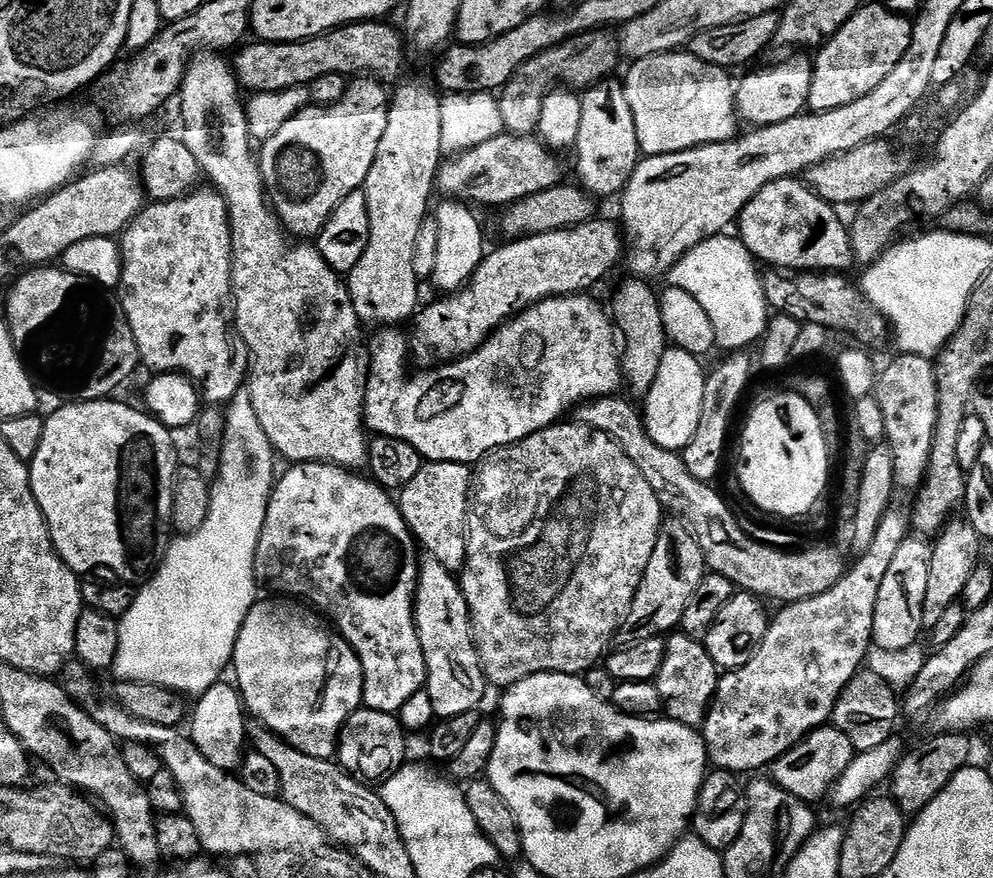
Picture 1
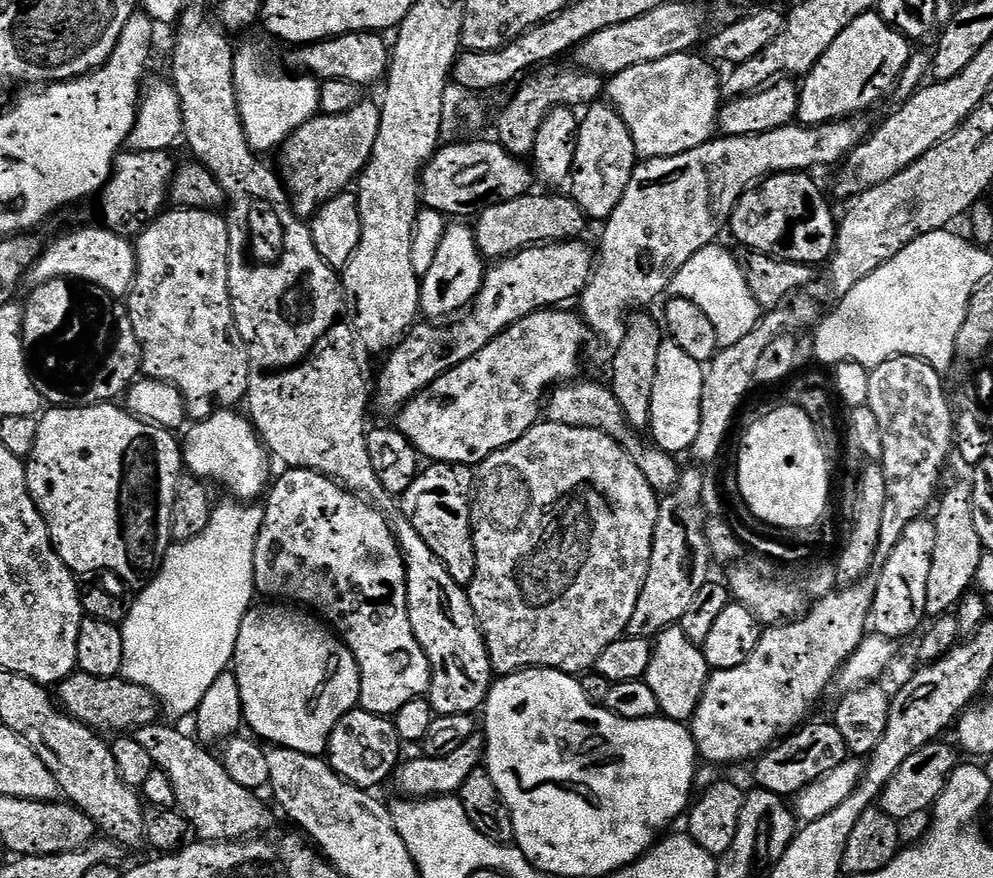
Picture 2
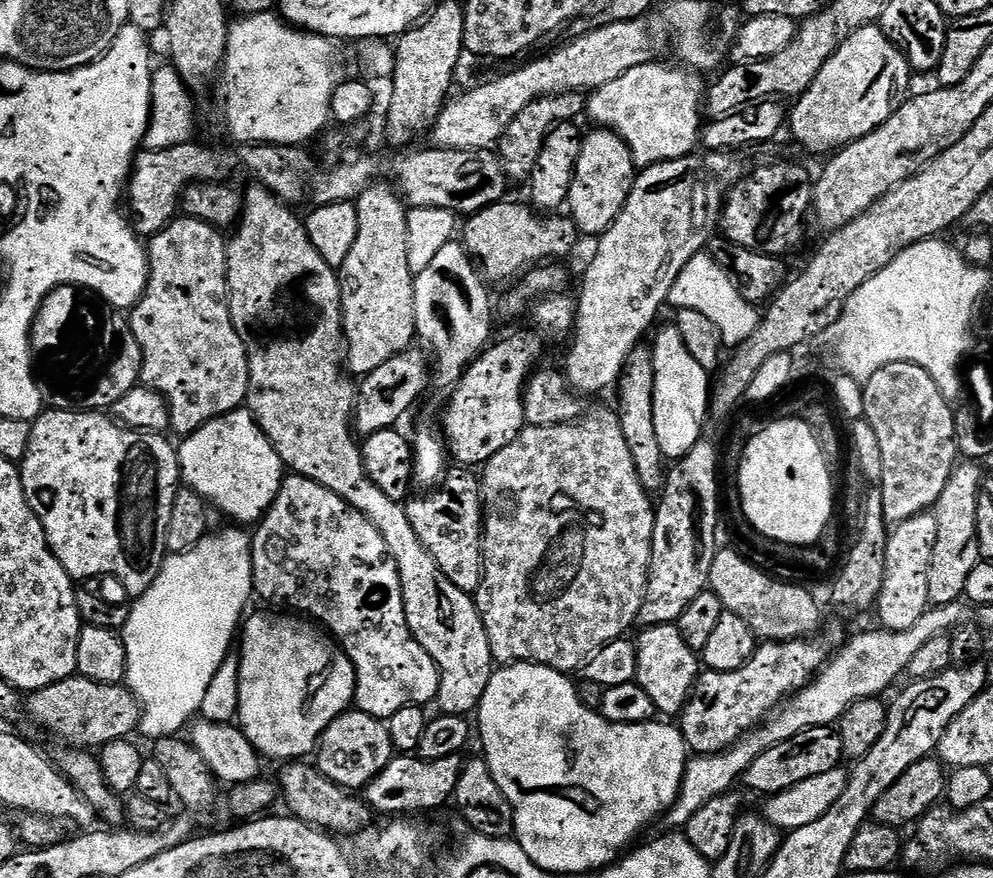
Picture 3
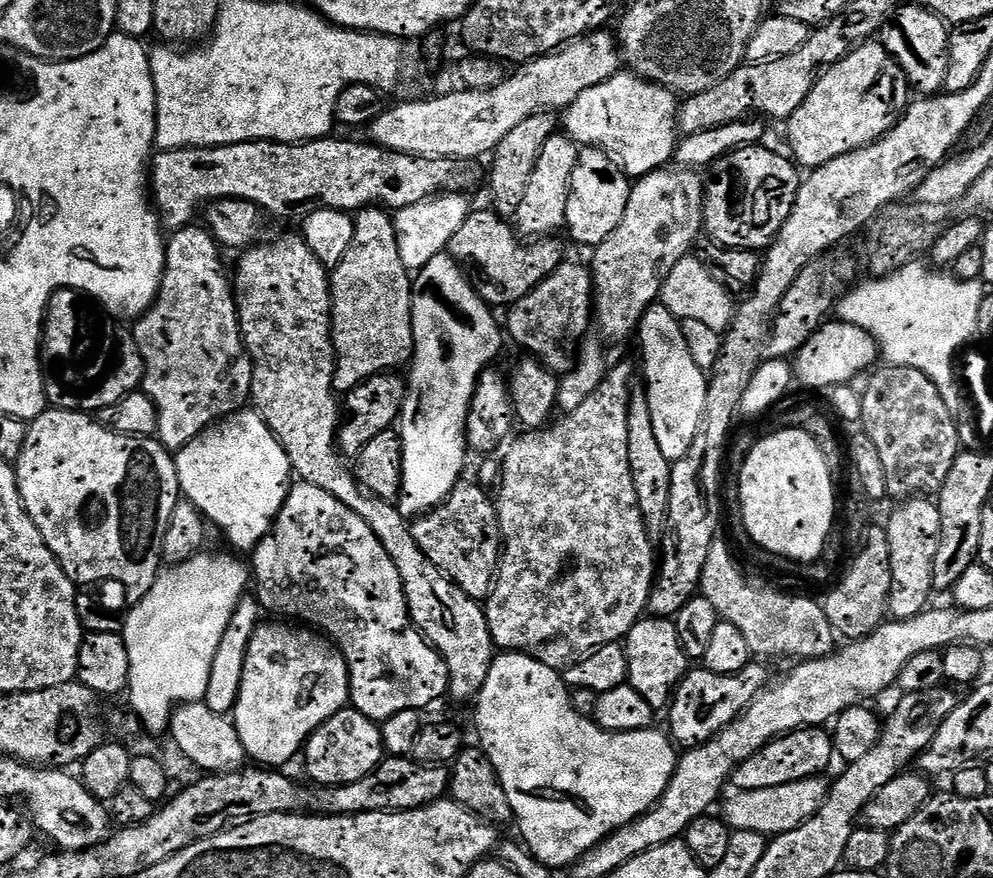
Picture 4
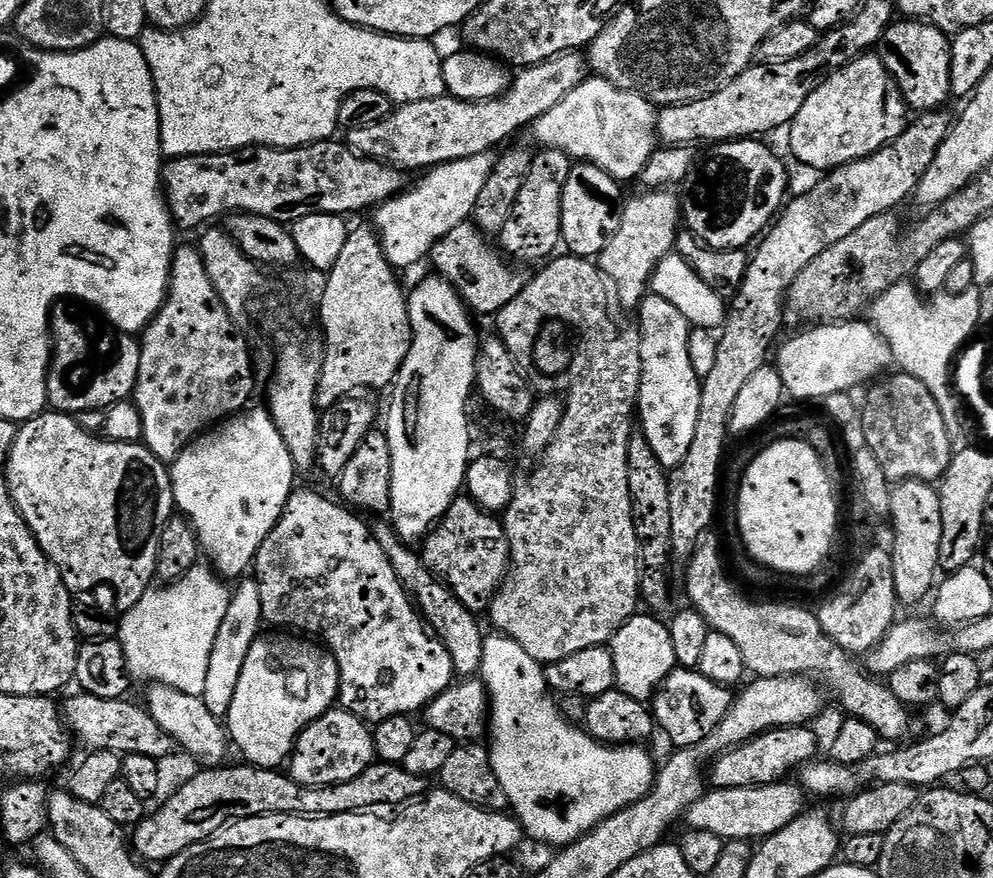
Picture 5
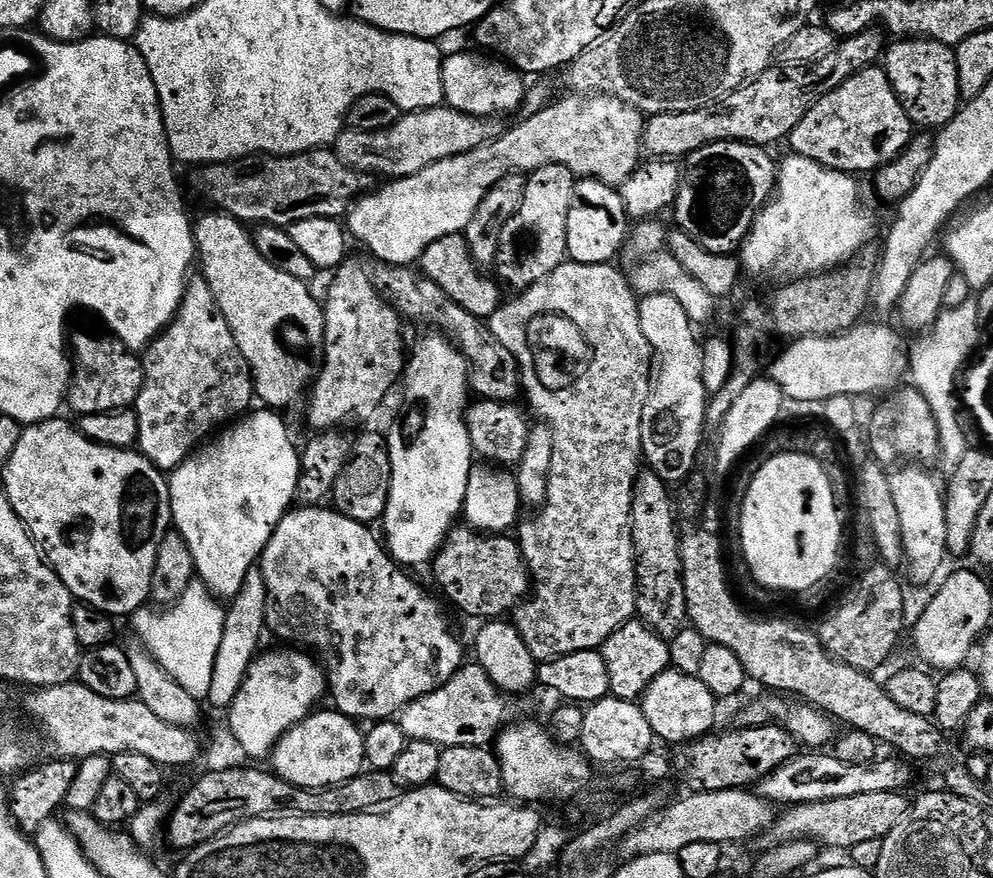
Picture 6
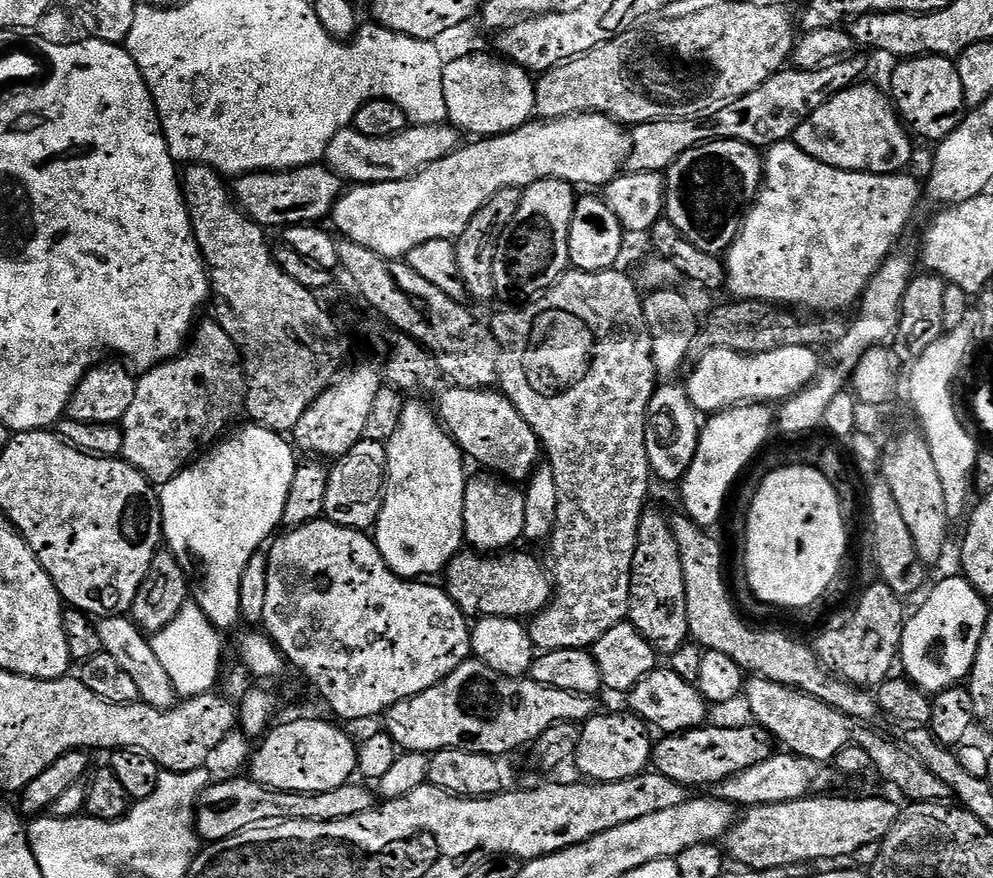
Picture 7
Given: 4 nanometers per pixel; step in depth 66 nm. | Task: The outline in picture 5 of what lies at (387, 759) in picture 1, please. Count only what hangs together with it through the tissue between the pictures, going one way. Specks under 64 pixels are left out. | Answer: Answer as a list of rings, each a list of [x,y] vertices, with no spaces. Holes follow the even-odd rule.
[[[339,706],[333,707],[331,712],[306,726],[296,740],[290,757],[292,780],[311,788],[325,788],[358,778],[358,774],[362,774],[377,759],[372,733],[373,729],[365,721]]]

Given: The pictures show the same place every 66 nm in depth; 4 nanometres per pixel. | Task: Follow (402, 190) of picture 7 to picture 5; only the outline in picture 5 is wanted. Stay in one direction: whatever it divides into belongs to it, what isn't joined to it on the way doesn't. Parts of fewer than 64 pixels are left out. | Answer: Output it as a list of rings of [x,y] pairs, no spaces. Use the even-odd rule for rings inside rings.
[[[588,78],[579,84],[554,110],[542,114],[531,125],[530,133],[541,149],[557,148],[571,156],[573,161],[596,164],[615,180],[635,181],[657,151],[657,105],[645,96],[627,92],[603,78]],[[492,152],[474,154],[470,158],[452,160],[448,164],[437,164],[435,168],[425,171],[420,181],[400,193],[393,200],[387,200],[375,209],[374,227],[380,234],[380,241],[384,247],[388,261],[397,270],[412,268],[420,259],[427,257],[431,253],[433,246],[442,239],[454,226],[465,223],[475,213],[478,194],[482,194],[482,186],[486,186],[486,178],[490,178],[494,156]]]

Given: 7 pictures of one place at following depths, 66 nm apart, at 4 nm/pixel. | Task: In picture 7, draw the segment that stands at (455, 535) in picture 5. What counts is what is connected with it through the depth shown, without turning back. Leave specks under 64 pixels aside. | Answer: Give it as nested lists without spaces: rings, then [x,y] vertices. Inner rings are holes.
[[[461,550],[446,569],[448,596],[469,618],[537,616],[552,600],[554,581],[545,565],[528,552],[508,550],[503,554],[481,554],[475,550]]]

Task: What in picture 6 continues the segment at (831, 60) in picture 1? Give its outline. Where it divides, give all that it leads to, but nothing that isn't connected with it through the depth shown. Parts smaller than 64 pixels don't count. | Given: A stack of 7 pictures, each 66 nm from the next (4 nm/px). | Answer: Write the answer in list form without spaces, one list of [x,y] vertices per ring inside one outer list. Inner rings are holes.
[[[873,66],[854,74],[838,90],[826,94],[821,100],[809,108],[806,118],[798,122],[792,132],[791,151],[802,158],[810,158],[824,168],[832,168],[836,172],[861,174],[875,173],[885,168],[892,160],[897,160],[905,148],[912,142],[914,125],[906,110],[898,102],[898,94],[894,94],[894,86],[890,86],[890,78],[884,73],[883,67]]]

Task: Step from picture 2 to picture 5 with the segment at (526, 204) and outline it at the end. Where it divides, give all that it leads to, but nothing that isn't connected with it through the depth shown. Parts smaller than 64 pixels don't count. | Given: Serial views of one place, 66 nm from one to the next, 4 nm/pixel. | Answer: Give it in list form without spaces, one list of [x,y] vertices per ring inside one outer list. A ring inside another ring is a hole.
[[[465,222],[454,226],[450,234],[446,234],[433,246],[430,253],[430,261],[434,267],[435,275],[450,282],[454,290],[468,305],[469,309],[477,317],[495,317],[501,312],[518,294],[522,294],[526,283],[526,276],[523,276],[495,247],[491,248],[489,237],[485,236],[475,223]]]

